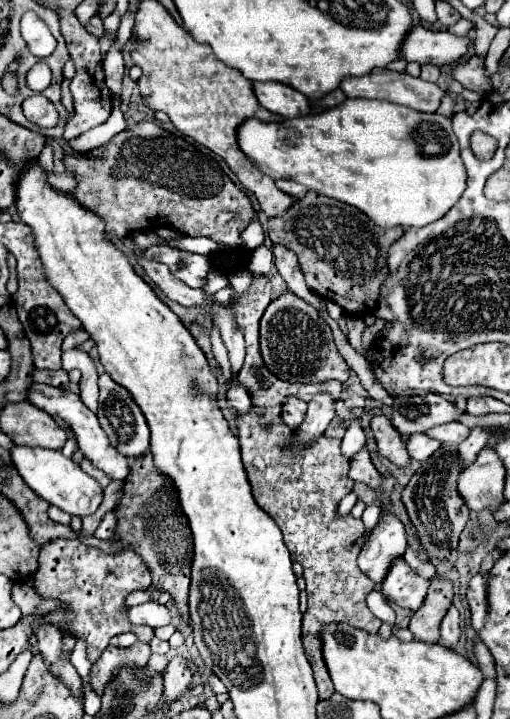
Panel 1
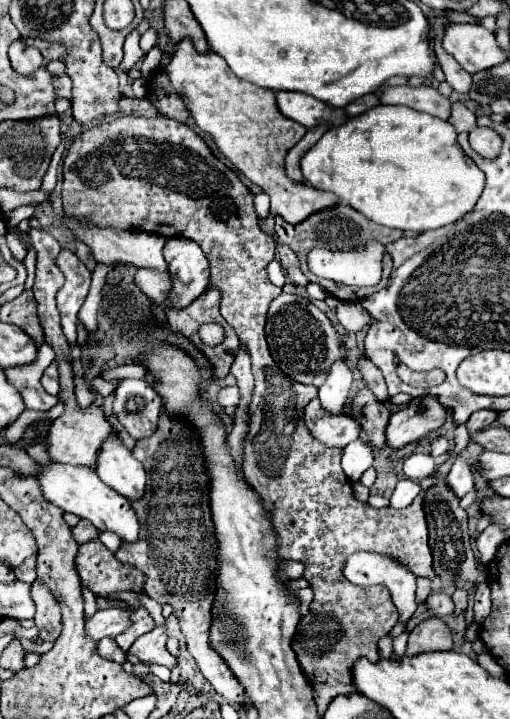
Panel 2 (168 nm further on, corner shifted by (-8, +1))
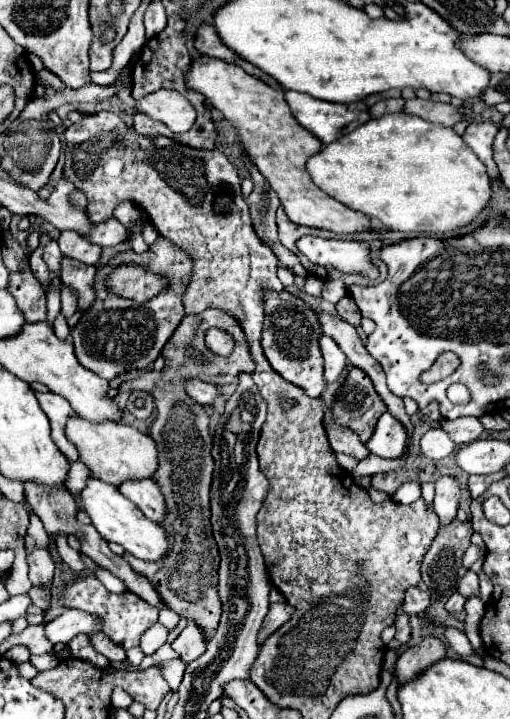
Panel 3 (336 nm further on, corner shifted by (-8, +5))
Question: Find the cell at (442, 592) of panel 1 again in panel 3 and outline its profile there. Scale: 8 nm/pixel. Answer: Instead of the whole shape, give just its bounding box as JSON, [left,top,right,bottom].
[397,636,445,682]

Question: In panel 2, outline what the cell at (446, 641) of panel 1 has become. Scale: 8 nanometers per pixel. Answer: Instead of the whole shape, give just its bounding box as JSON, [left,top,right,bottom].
[453,588,469,616]

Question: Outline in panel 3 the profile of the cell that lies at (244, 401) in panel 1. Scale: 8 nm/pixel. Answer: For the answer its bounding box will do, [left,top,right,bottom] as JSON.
[185,380,219,404]

